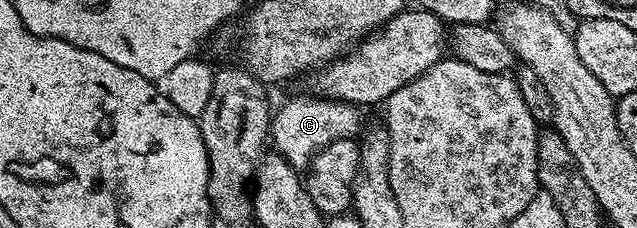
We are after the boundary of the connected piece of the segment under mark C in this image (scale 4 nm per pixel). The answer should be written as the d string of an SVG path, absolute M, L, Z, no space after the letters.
M314 94L311 95L299 95L296 99L289 100L280 111L278 108L278 110L274 112L271 120L269 139L273 144L273 147L275 143L274 150L282 157L282 159L287 159L289 165L293 165L296 169L310 168L312 159L314 159L315 155L321 149L325 149L325 145L336 143L338 139L355 139L365 127L363 115L359 112L362 110L360 110L356 104L342 103L337 99L325 99L316 97Z

